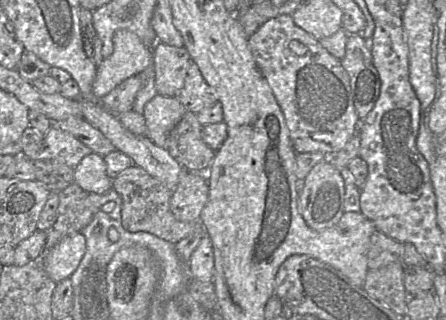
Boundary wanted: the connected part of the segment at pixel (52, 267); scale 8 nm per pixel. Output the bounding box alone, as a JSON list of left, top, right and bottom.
[45,232,85,283]

